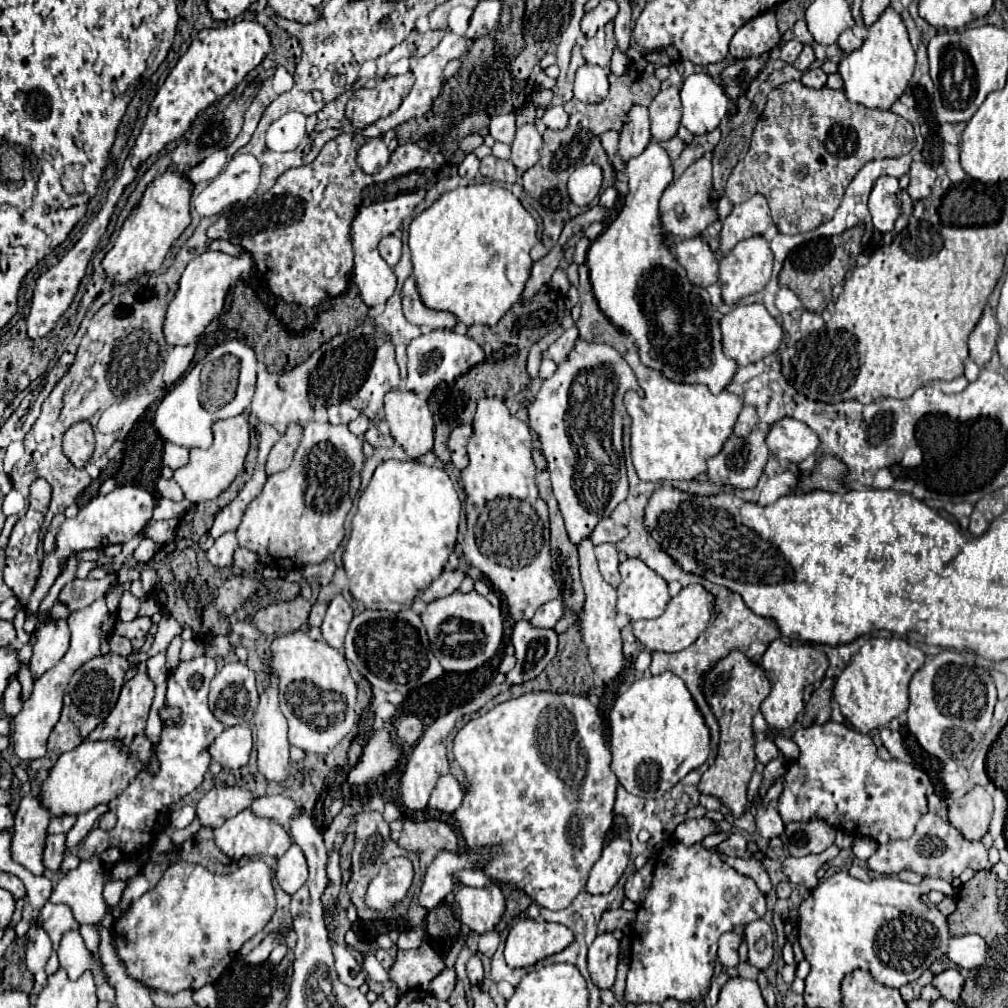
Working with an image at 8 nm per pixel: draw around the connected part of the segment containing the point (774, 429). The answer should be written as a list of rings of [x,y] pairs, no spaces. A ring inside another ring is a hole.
[[[783,418],[771,424],[767,436],[765,436],[767,448],[771,450],[773,456],[779,460],[789,460],[789,462],[803,462],[811,454],[815,454],[819,440],[807,424],[795,420],[795,418]]]

